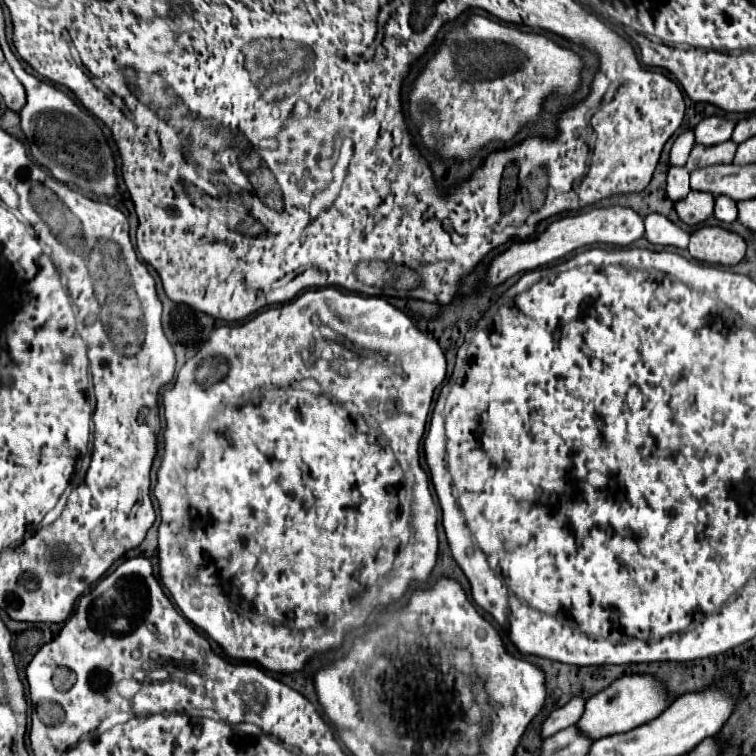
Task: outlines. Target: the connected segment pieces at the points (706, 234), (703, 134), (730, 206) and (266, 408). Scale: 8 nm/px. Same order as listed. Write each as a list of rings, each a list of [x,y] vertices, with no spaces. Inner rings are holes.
[[[700,227],[692,231],[688,251],[696,261],[732,267],[744,259],[746,243],[740,235],[728,229]]]
[[[706,117],[704,121],[700,121],[694,127],[694,137],[696,137],[696,145],[718,145],[730,139],[734,129],[734,123],[722,117]]]
[[[716,197],[716,207],[714,207],[714,217],[722,223],[732,223],[736,221],[736,203],[728,197]]]
[[[322,287],[322,288],[315,288],[315,289],[316,289],[316,290],[319,290],[319,291],[313,291],[313,290],[312,290],[312,288],[311,288],[311,289],[310,289],[310,290],[306,290],[306,291],[304,291],[304,293],[302,293],[302,295],[300,295],[300,297],[296,297],[296,299],[294,299],[294,301],[290,301],[290,303],[284,303],[284,305],[276,305],[276,307],[268,307],[268,309],[264,309],[264,311],[260,311],[260,313],[256,313],[256,315],[254,315],[254,317],[252,317],[252,319],[250,319],[250,321],[246,321],[246,323],[242,323],[242,325],[222,325],[222,327],[218,327],[218,329],[214,329],[214,335],[210,335],[210,339],[208,339],[208,341],[206,341],[206,343],[204,343],[204,345],[202,345],[202,351],[198,351],[198,355],[194,355],[194,359],[190,359],[190,361],[186,361],[186,363],[184,363],[184,367],[182,367],[182,369],[180,369],[180,371],[178,371],[178,377],[176,377],[176,383],[174,383],[174,385],[172,385],[172,387],[170,387],[170,389],[166,389],[166,391],[164,391],[164,395],[162,395],[162,405],[164,405],[164,419],[166,419],[166,429],[164,429],[164,435],[162,435],[162,443],[164,443],[164,451],[162,451],[162,463],[160,463],[160,469],[158,469],[158,481],[156,481],[156,487],[154,487],[154,497],[156,497],[156,499],[158,499],[158,507],[160,507],[160,525],[158,525],[158,575],[160,575],[160,581],[162,581],[162,585],[164,585],[164,587],[166,587],[166,589],[168,589],[168,593],[170,593],[170,597],[172,597],[172,599],[174,599],[174,603],[176,603],[176,605],[178,605],[178,607],[180,607],[180,611],[182,611],[182,613],[184,613],[184,617],[186,617],[186,619],[188,619],[188,621],[190,621],[190,623],[194,623],[194,625],[196,625],[196,627],[200,627],[200,629],[202,629],[202,631],[204,631],[204,633],[206,633],[206,635],[208,635],[208,637],[210,637],[210,639],[214,639],[214,641],[216,641],[216,643],[218,643],[218,645],[220,645],[220,647],[222,647],[222,651],[224,651],[224,653],[226,653],[226,655],[228,655],[228,657],[232,657],[232,659],[238,659],[238,661],[256,661],[256,663],[260,663],[260,665],[262,665],[262,667],[264,667],[264,669],[268,669],[268,671],[272,671],[272,673],[296,673],[296,671],[302,671],[302,669],[304,669],[304,665],[306,665],[306,663],[308,663],[308,661],[310,661],[310,659],[312,659],[312,657],[314,657],[314,655],[320,655],[320,654],[321,654],[321,653],[326,653],[326,652],[329,652],[329,651],[332,651],[332,650],[335,650],[335,649],[338,649],[338,648],[340,648],[340,647],[341,647],[341,645],[342,645],[342,643],[343,643],[343,641],[344,641],[344,637],[345,637],[345,635],[346,635],[346,634],[347,634],[347,633],[349,633],[349,632],[351,632],[351,631],[352,631],[352,630],[353,630],[353,629],[356,629],[356,628],[360,628],[360,627],[362,627],[362,626],[364,626],[364,625],[365,625],[365,624],[366,624],[366,622],[367,622],[367,619],[368,619],[368,616],[370,616],[370,614],[371,614],[371,612],[372,612],[372,611],[373,611],[373,610],[374,610],[374,609],[375,609],[375,608],[376,608],[376,607],[387,607],[387,606],[388,606],[388,605],[390,605],[390,604],[391,604],[391,603],[393,603],[393,602],[395,602],[395,601],[398,601],[398,600],[399,600],[399,599],[400,599],[400,598],[401,598],[401,597],[402,597],[402,596],[403,596],[403,595],[404,595],[404,593],[406,593],[406,589],[408,589],[408,585],[410,585],[410,583],[412,583],[412,581],[418,581],[418,583],[426,583],[426,581],[428,581],[428,579],[430,579],[430,575],[432,575],[432,569],[434,569],[434,567],[436,567],[436,557],[438,557],[438,549],[439,549],[439,539],[438,539],[438,532],[437,532],[437,515],[438,515],[438,506],[437,506],[437,504],[436,504],[436,503],[435,503],[435,502],[434,502],[434,499],[432,499],[432,495],[431,495],[431,493],[430,493],[430,489],[429,489],[429,482],[428,482],[428,475],[426,475],[426,473],[424,473],[424,469],[422,469],[422,467],[420,467],[420,451],[418,451],[418,449],[420,449],[420,439],[422,439],[422,435],[424,435],[424,427],[426,427],[426,417],[428,417],[428,411],[430,411],[430,403],[432,403],[432,395],[434,395],[434,389],[436,389],[436,387],[438,387],[438,385],[440,385],[440,383],[442,383],[442,381],[444,381],[444,379],[446,379],[446,367],[448,367],[448,365],[446,365],[446,357],[444,357],[444,353],[442,353],[442,349],[440,349],[440,345],[438,345],[438,341],[436,341],[436,339],[434,339],[434,337],[432,337],[432,335],[426,335],[426,333],[422,333],[422,331],[420,331],[420,329],[418,329],[418,327],[416,327],[416,325],[414,325],[414,323],[412,323],[412,319],[410,319],[410,317],[408,317],[408,315],[404,315],[404,313],[402,313],[402,311],[400,311],[400,309],[396,309],[396,307],[394,307],[394,305],[390,305],[390,303],[388,303],[388,301],[386,301],[386,299],[384,299],[384,297],[362,297],[362,295],[356,295],[356,293],[348,293],[348,291],[342,291],[342,289],[338,289],[338,288],[335,288],[335,287]],[[316,321],[318,321],[318,325],[320,325],[320,324],[323,324],[323,325],[327,325],[327,326],[329,326],[329,327],[330,327],[330,328],[331,328],[331,329],[333,329],[333,330],[334,330],[334,331],[335,331],[335,332],[336,332],[336,333],[337,333],[337,334],[339,334],[339,335],[344,335],[344,337],[348,337],[348,339],[350,339],[350,341],[352,341],[352,343],[356,343],[356,345],[358,345],[358,347],[364,347],[364,349],[374,349],[374,351],[380,351],[380,353],[382,353],[382,355],[386,355],[386,357],[388,357],[388,361],[386,361],[386,359],[384,359],[384,357],[382,357],[382,356],[381,356],[381,355],[379,355],[379,354],[378,354],[378,353],[377,353],[377,352],[374,352],[374,353],[373,353],[373,354],[372,354],[372,356],[374,356],[374,359],[375,359],[375,362],[377,362],[377,363],[376,363],[376,365],[372,365],[372,367],[364,367],[364,369],[358,369],[358,373],[352,373],[352,377],[348,377],[348,371],[355,371],[355,370],[356,370],[356,369],[357,369],[357,368],[358,368],[358,367],[359,367],[359,366],[360,366],[360,365],[362,365],[362,363],[363,363],[363,359],[362,359],[362,358],[363,358],[363,356],[362,356],[362,355],[361,355],[361,356],[360,356],[360,355],[359,355],[359,354],[358,354],[358,355],[357,355],[357,354],[356,354],[356,353],[354,353],[354,352],[352,352],[352,351],[351,351],[351,350],[349,350],[349,349],[347,349],[347,348],[345,348],[345,346],[343,346],[343,345],[341,345],[341,344],[339,344],[339,343],[337,343],[337,342],[335,342],[335,341],[333,341],[333,340],[327,340],[327,339],[324,339],[324,338],[321,338],[321,339],[319,339],[319,340],[317,340],[317,341],[313,341],[313,342],[312,342],[312,344],[311,344],[311,348],[310,348],[310,341],[312,341],[312,331],[314,331],[314,325],[316,325]],[[302,353],[309,353],[309,355],[312,355],[312,356],[310,356],[310,357],[309,357],[309,359],[312,359],[312,357],[314,357],[314,359],[316,359],[316,367],[314,367],[314,371],[312,371],[312,377],[308,377],[308,363],[306,363],[306,361],[304,361],[304,359],[305,359],[305,358],[304,358],[304,357],[303,357],[303,356],[302,356]],[[332,369],[334,369],[334,375],[342,375],[342,377],[338,377],[338,383],[342,383],[342,389],[346,389],[346,399],[348,399],[348,403],[346,403],[346,405],[348,405],[348,407],[350,407],[350,409],[354,409],[354,415],[352,415],[352,413],[350,413],[350,411],[348,411],[348,407],[346,407],[346,405],[344,405],[344,403],[340,403],[340,401],[332,401],[332,399],[328,399],[328,397],[326,397],[326,395],[330,395],[330,397],[332,397],[332,387],[330,387],[330,389],[328,389],[328,375],[330,375],[330,377],[332,377]],[[292,383],[309,383],[309,391],[304,391],[304,389],[294,389],[294,387],[290,387],[290,385],[292,385]],[[406,473],[408,473],[408,475],[414,475],[414,485],[412,485],[412,503],[414,503],[414,505],[418,505],[418,509],[420,509],[420,507],[422,507],[422,511],[414,511],[414,513],[410,513],[410,519],[406,519],[406,515],[404,515],[404,513],[402,513],[402,511],[400,511],[400,495],[402,495],[402,491],[404,491],[404,485],[402,485],[402,481],[404,481],[404,479],[406,479]],[[184,489],[186,489],[186,497],[188,497],[188,515],[184,515],[184,513],[182,513],[182,511],[184,511]],[[186,573],[188,573],[188,575],[189,575],[189,577],[190,577],[190,578],[192,578],[192,579],[194,579],[194,581],[193,581],[193,584],[192,584],[192,585],[190,585],[190,586],[189,586],[189,587],[188,587],[188,585],[186,585]],[[222,583],[226,583],[226,585],[228,585],[228,587],[230,587],[230,591],[238,591],[238,595],[240,595],[240,599],[242,599],[242,601],[246,601],[246,603],[248,603],[248,607],[250,607],[250,609],[252,609],[252,611],[254,611],[254,613],[252,613],[252,615],[254,615],[254,617],[258,617],[258,619],[264,619],[264,621],[260,621],[260,623],[250,623],[250,621],[248,621],[248,619],[244,619],[244,617],[240,617],[240,615],[238,615],[238,613],[234,613],[234,611],[236,611],[236,610],[235,610],[235,609],[234,609],[234,607],[233,607],[233,604],[232,604],[232,602],[231,602],[231,600],[230,600],[230,598],[229,598],[229,597],[228,597],[228,593],[227,593],[227,592],[226,592],[226,591],[225,591],[225,589],[224,589],[224,588],[223,588],[223,586],[222,586]],[[334,617],[336,617],[336,619],[337,619],[337,620],[336,620],[336,621],[335,621],[335,622],[334,622],[334,624],[333,624],[333,625],[332,625],[332,626],[331,626],[331,627],[328,627],[328,623],[330,623],[330,619],[334,619]]]

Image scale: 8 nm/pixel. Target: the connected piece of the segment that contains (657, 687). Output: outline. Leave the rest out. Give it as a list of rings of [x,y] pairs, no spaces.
[[[624,675],[614,685],[610,685],[606,691],[592,695],[586,705],[584,713],[578,719],[576,727],[582,735],[596,741],[600,737],[626,733],[638,725],[644,725],[652,719],[656,719],[666,707],[666,685],[656,681],[650,675]]]

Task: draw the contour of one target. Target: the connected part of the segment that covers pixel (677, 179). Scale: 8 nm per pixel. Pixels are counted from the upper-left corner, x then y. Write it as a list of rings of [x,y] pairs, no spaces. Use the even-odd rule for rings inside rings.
[[[670,167],[668,177],[666,177],[666,195],[672,203],[684,199],[690,193],[690,185],[688,185],[688,171],[686,167]]]

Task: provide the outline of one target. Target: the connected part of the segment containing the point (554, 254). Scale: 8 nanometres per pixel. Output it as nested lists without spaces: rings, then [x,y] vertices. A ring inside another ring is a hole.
[[[594,207],[586,213],[570,215],[570,217],[562,217],[558,221],[554,221],[536,239],[512,243],[510,249],[506,249],[498,257],[494,257],[494,261],[488,269],[486,281],[488,281],[488,285],[498,285],[520,271],[530,271],[530,269],[548,265],[574,249],[596,245],[596,243],[604,243],[604,245],[612,245],[612,247],[626,247],[632,241],[640,239],[642,235],[644,235],[644,221],[632,209],[628,209],[628,207]]]

